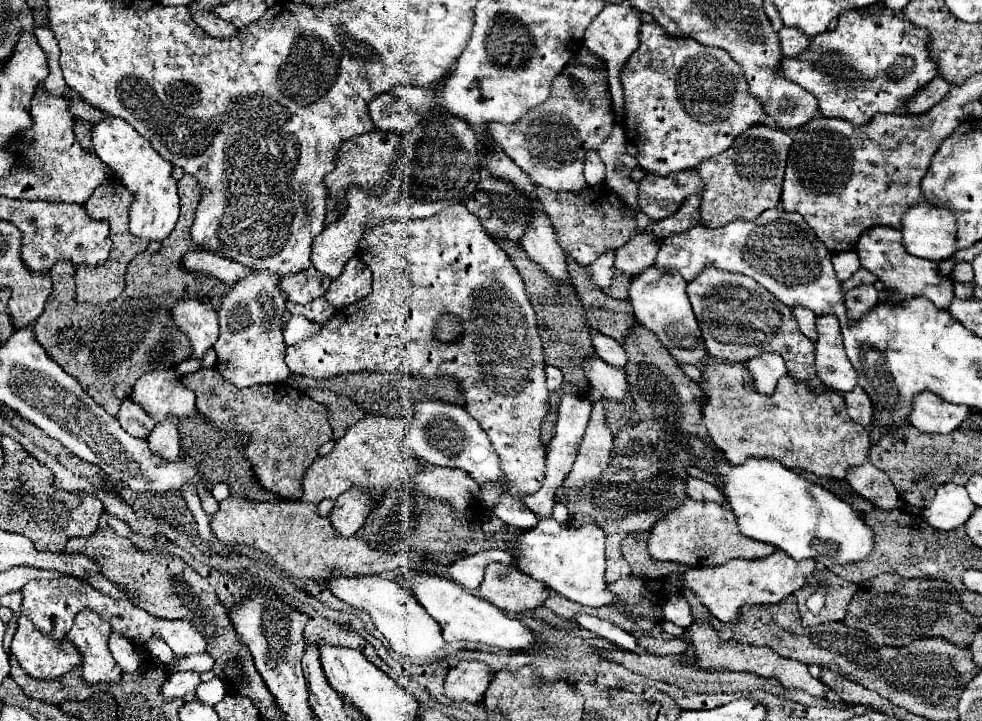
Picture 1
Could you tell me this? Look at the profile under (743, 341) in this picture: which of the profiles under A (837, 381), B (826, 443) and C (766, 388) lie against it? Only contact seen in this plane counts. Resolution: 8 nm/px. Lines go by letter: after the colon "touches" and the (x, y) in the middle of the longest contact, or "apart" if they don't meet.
A: touches (816, 370)
B: touches (805, 384)
C: touches (773, 352)

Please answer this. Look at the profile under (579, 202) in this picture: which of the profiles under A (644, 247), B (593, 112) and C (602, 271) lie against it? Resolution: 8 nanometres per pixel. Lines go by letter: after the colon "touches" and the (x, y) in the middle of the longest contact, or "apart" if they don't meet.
A: touches (627, 241)
B: touches (559, 190)
C: touches (601, 254)

